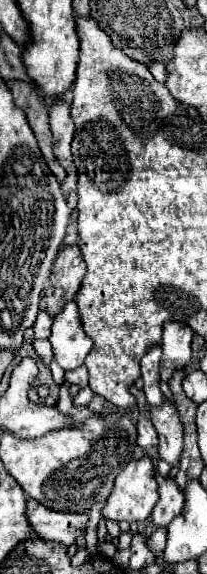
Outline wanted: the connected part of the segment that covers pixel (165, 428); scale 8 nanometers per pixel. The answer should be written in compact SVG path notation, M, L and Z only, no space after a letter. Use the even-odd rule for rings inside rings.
M163 397L159 407L149 407L151 421L159 433L159 459L175 465L179 463L183 451L183 427L179 425L179 415L173 403Z

